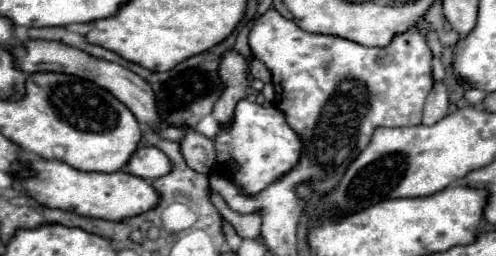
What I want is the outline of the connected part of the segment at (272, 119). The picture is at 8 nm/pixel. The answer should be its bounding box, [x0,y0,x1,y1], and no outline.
[216,99,302,195]

